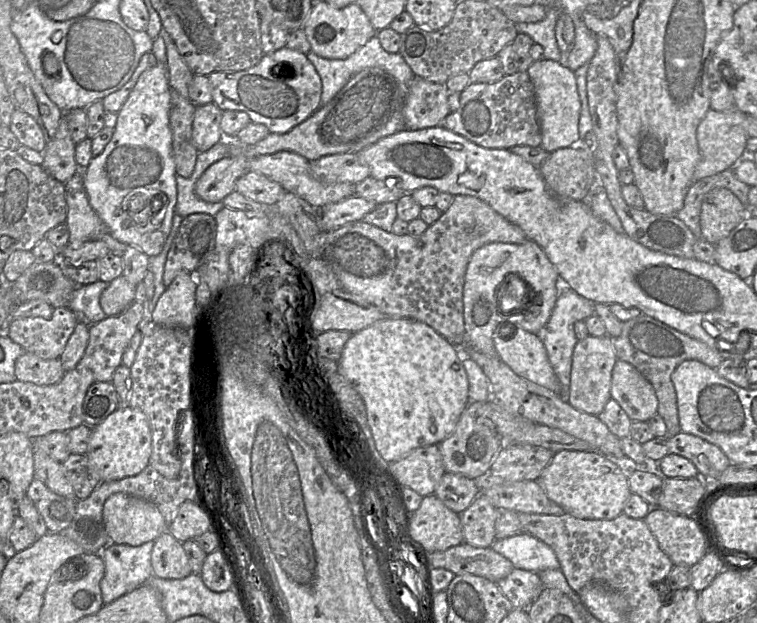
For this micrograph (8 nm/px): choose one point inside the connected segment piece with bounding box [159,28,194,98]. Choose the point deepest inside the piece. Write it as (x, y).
(180, 76)

